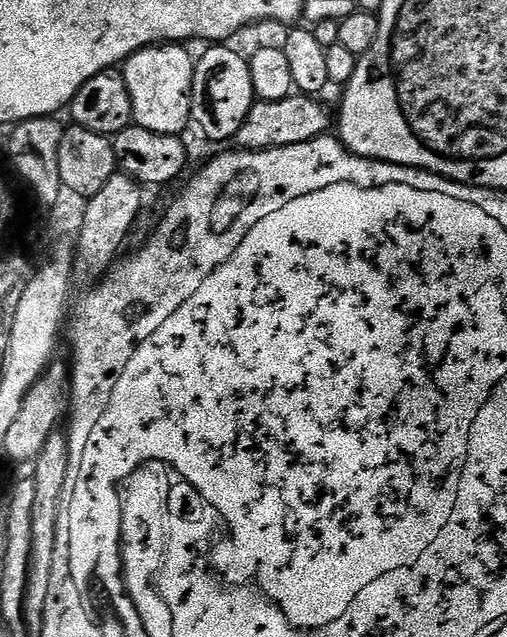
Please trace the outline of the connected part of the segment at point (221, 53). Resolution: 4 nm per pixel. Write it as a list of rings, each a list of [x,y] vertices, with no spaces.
[[[208,47],[196,61],[192,80],[192,121],[214,141],[228,141],[239,134],[258,98],[251,82],[251,67],[246,57],[228,47]]]

